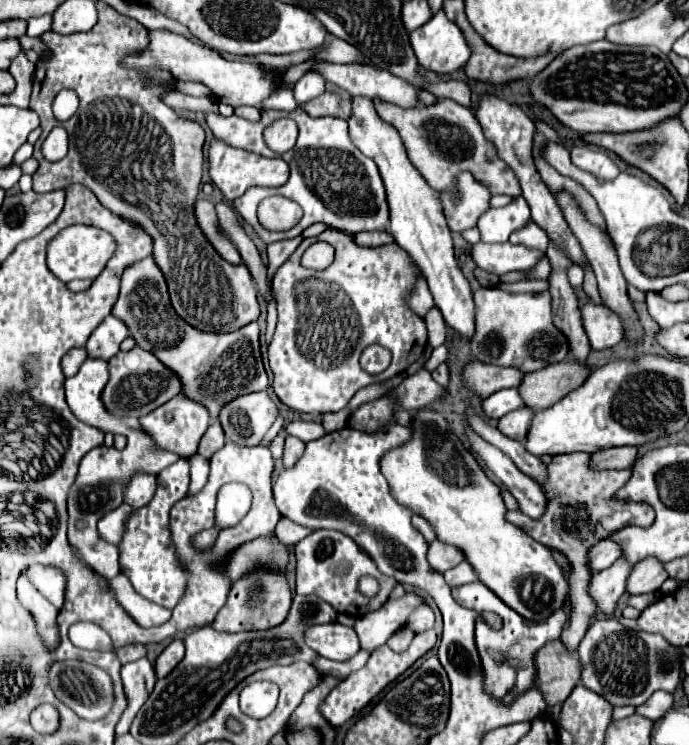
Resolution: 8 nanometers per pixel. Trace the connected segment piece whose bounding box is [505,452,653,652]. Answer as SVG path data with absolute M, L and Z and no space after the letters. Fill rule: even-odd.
M573 452L573 454L561 454L553 456L551 464L547 464L547 478L543 484L545 496L547 496L547 508L545 514L537 520L523 518L523 512L507 512L507 522L519 526L525 530L531 538L537 542L549 546L551 550L565 556L569 562L569 586L571 586L571 610L569 610L569 626L561 634L561 640L565 640L565 646L571 648L571 652L577 652L577 646L581 638L585 636L591 620L597 614L597 604L589 594L589 582L593 578L593 570L589 568L589 548L599 544L601 540L607 540L613 532L623 528L627 518L631 518L631 512L653 512L649 504L643 502L627 502L617 500L615 492L619 492L631 476L631 468L625 470L595 470L591 466L591 454L589 452ZM615 520L615 526L613 526ZM591 522L591 524L589 524ZM609 524L611 532L595 532L595 528Z

